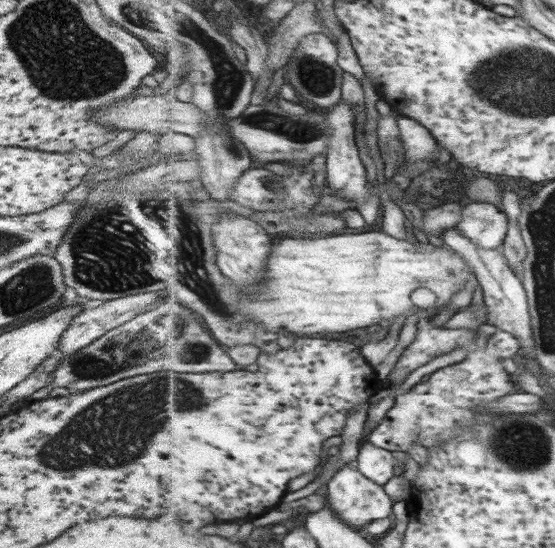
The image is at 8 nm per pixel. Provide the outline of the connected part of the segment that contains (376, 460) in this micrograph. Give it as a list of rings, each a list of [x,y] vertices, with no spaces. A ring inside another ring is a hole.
[[[371,443],[360,445],[356,461],[363,475],[375,483],[385,485],[395,477],[397,459],[387,448]]]

